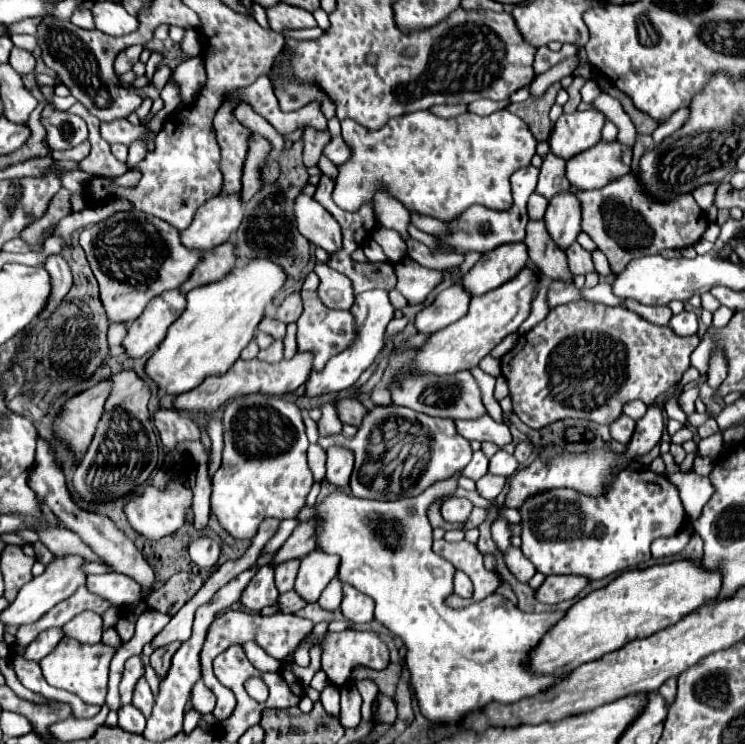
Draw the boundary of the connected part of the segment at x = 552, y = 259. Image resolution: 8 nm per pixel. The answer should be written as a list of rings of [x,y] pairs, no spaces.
[[[529,222],[527,224],[527,236],[525,246],[529,252],[529,260],[541,268],[541,272],[551,280],[561,280],[573,284],[573,274],[567,266],[565,252],[555,246],[555,242],[545,232],[545,224],[541,222]]]

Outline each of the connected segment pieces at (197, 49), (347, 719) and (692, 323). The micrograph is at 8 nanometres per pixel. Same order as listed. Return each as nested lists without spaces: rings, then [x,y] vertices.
[[[193,28],[185,30],[185,38],[179,42],[179,46],[181,46],[181,52],[191,58],[201,56],[201,38],[199,38],[197,30],[193,30]]]
[[[353,684],[341,688],[341,724],[343,728],[355,728],[361,720],[361,694]]]
[[[681,312],[671,318],[669,328],[679,336],[693,336],[697,332],[697,316],[693,312]]]

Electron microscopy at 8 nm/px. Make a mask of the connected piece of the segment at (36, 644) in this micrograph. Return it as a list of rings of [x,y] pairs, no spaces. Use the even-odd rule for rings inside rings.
[[[49,628],[45,632],[41,632],[29,646],[25,646],[23,652],[19,652],[19,656],[23,656],[25,660],[35,660],[39,662],[41,658],[45,658],[55,646],[57,642],[63,638],[61,628]]]

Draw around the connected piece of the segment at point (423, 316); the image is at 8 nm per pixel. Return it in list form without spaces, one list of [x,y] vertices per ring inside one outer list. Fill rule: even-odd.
[[[451,286],[445,292],[441,292],[435,302],[429,308],[423,308],[417,316],[415,316],[415,328],[421,334],[433,334],[453,322],[457,322],[459,318],[463,318],[467,314],[469,308],[469,300],[471,296],[459,286]]]

